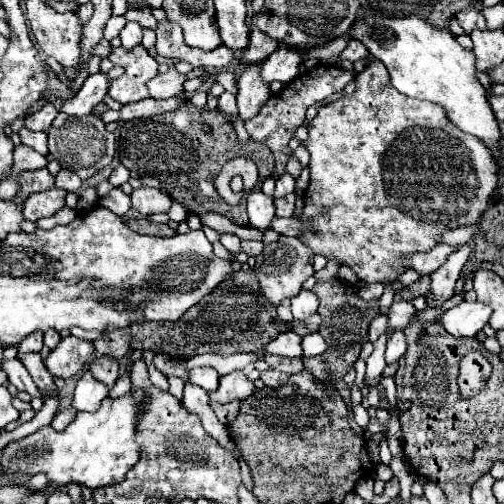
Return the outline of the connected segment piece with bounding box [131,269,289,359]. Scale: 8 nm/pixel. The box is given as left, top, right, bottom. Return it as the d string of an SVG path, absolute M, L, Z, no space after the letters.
M241 269L235 271L231 279L219 285L213 293L193 305L177 323L149 323L149 327L145 327L145 323L133 323L131 347L165 353L177 359L191 359L203 353L233 355L235 351L259 351L287 329L289 325L277 317L277 307L267 305L267 299L263 293L259 293L253 269Z

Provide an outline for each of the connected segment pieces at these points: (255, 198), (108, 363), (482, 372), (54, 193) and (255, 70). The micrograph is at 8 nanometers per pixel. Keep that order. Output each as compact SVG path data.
M253 191L247 195L247 213L249 213L249 223L257 229L267 229L271 219L275 217L275 205L273 197L267 197L261 191Z
M103 355L103 357L99 357L99 359L95 359L95 361L91 363L89 371L91 371L91 375L93 375L97 381L105 383L105 385L111 389L111 387L115 385L117 377L119 377L119 361L113 359L113 357Z
M469 351L459 365L459 389L463 397L473 397L477 395L483 385L487 383L489 375L491 375L492 366L489 361L477 353L477 351Z
M47 189L41 193L31 193L31 197L23 203L23 217L27 221L37 221L41 217L53 217L57 211L65 207L65 189Z
M253 63L245 67L245 71L237 81L237 87L239 87L239 95L237 95L239 117L247 121L255 117L259 109L265 105L265 101L271 97L271 89L261 79L261 63Z

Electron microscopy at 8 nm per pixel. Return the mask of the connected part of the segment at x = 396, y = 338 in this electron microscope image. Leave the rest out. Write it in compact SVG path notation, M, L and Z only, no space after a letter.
M397 331L393 337L389 337L387 339L387 353L385 353L387 363L397 361L405 353L405 347L407 347L407 343L405 343L405 333L403 331Z

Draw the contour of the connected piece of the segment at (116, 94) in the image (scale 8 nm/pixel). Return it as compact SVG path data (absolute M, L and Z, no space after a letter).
M141 45L133 47L131 51L117 47L111 51L109 59L125 69L125 73L111 83L111 97L123 105L147 99L147 81L159 73L159 63Z

